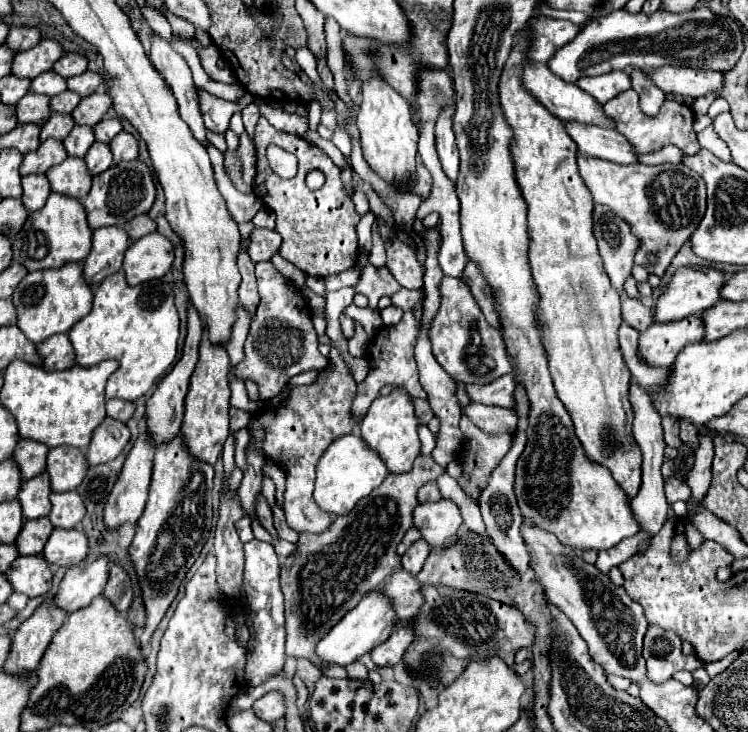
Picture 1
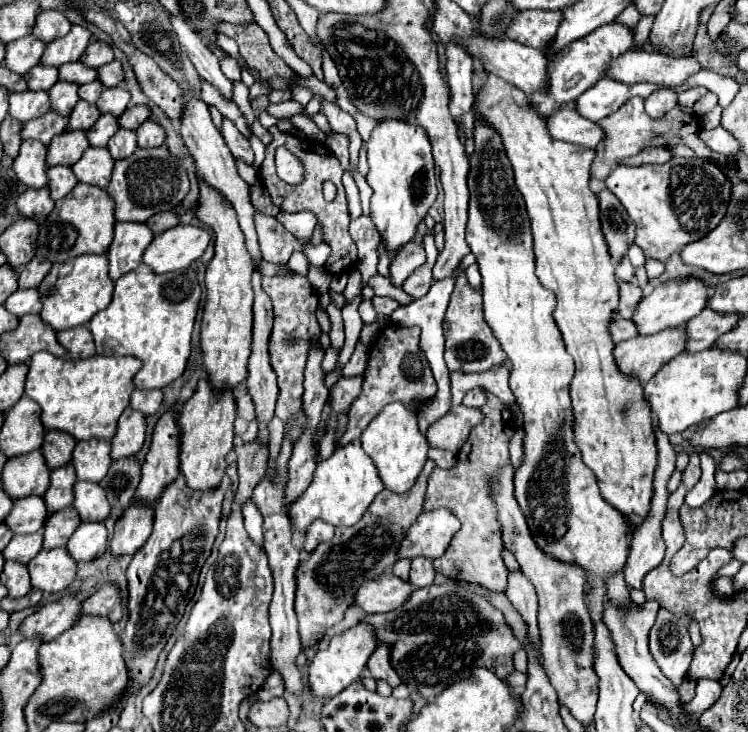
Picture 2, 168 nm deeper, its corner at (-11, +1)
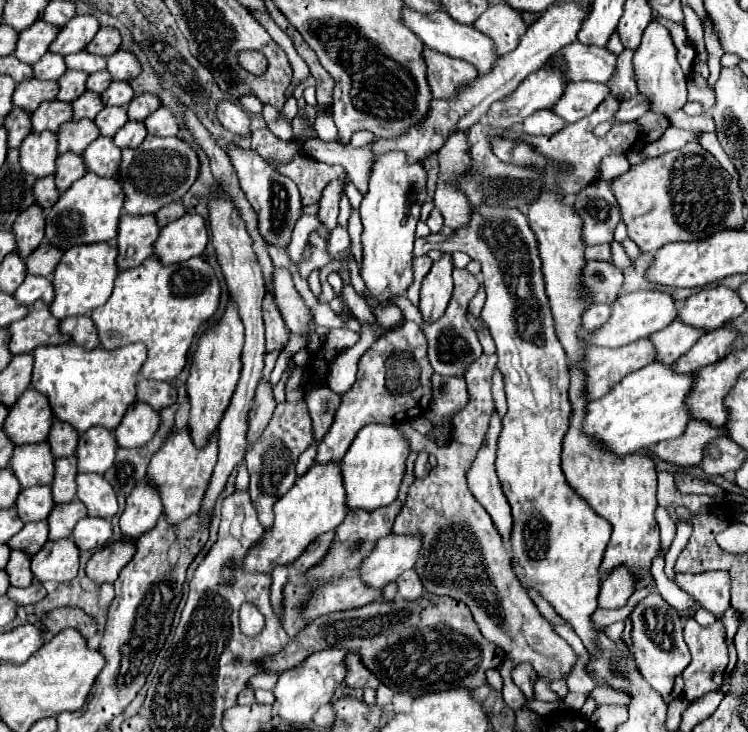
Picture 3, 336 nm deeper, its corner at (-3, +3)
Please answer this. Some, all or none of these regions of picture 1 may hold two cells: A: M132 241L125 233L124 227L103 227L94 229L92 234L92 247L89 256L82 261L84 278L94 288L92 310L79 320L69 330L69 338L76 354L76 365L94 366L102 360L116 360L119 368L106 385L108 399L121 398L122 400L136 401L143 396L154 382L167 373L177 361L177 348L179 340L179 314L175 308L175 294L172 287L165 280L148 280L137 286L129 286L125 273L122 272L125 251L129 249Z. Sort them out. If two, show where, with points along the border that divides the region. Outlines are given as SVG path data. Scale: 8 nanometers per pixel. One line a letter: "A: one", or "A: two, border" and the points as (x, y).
A: two, border (121, 271), (108, 275), (94, 289)

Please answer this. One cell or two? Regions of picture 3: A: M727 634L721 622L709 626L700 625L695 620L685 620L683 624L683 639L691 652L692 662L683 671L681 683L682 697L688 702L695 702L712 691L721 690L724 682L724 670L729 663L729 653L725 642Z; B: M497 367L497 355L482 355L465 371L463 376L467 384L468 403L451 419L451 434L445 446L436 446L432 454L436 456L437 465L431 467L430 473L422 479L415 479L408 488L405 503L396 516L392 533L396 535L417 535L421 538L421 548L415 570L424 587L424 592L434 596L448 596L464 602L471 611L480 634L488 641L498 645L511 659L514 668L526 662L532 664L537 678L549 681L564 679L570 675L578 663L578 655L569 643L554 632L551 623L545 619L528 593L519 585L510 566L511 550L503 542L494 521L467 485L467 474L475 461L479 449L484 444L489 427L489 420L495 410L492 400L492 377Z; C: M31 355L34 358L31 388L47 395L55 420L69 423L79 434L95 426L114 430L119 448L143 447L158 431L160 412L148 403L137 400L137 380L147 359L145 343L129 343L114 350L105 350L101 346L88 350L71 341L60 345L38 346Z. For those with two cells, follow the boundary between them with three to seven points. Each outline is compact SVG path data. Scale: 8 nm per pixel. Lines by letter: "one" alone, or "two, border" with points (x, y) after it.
A: one
B: one
C: two, border (136, 399), (125, 410), (115, 430)

